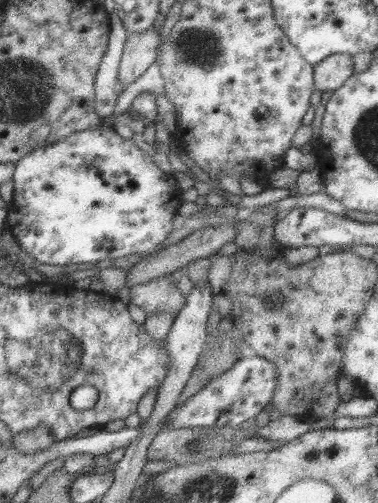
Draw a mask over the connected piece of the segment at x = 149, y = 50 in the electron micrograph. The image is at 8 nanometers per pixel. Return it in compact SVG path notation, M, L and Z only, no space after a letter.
M159 22L144 32L126 36L117 69L116 80L123 87L133 83L151 63L155 62L159 45Z

